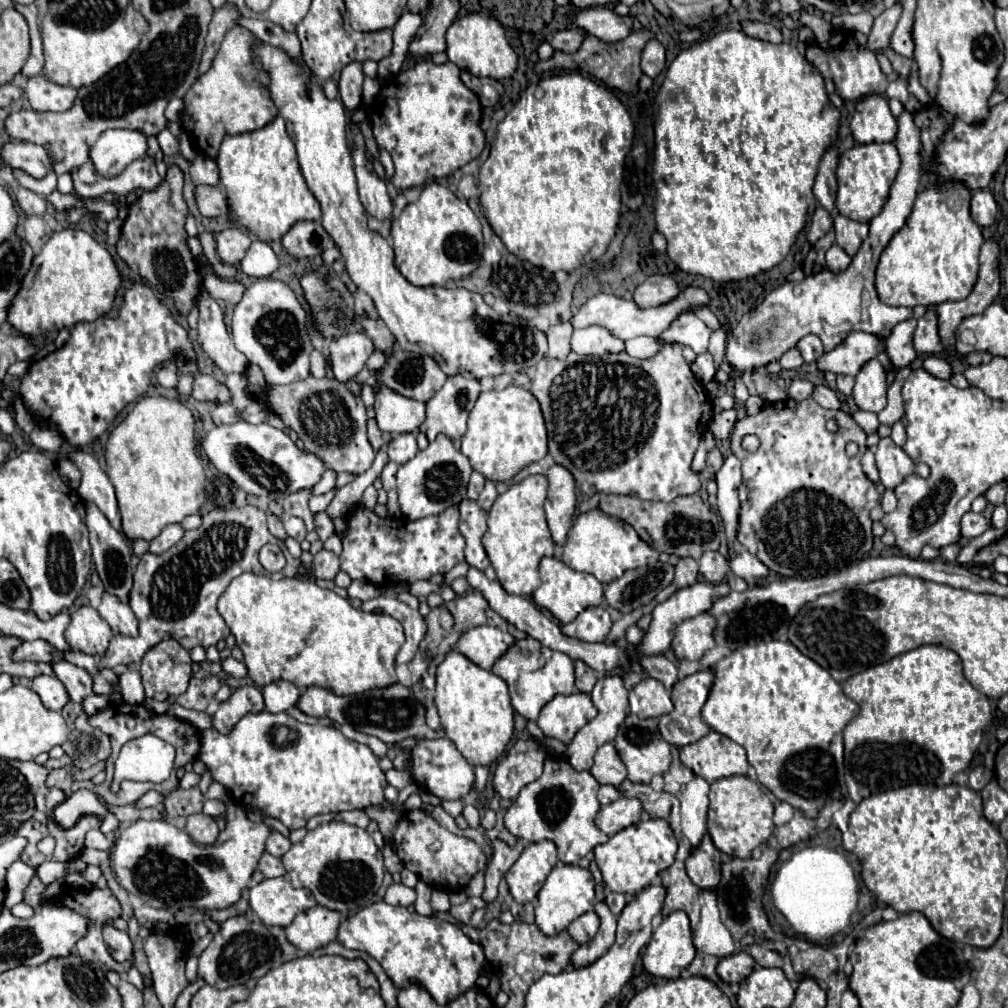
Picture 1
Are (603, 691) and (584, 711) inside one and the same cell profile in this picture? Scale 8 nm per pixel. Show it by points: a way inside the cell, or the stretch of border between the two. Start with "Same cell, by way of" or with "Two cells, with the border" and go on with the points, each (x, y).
Two cells, with the border (567, 745), (574, 739), (580, 728), (583, 728), (590, 720), (597, 716), (596, 707), (590, 695)

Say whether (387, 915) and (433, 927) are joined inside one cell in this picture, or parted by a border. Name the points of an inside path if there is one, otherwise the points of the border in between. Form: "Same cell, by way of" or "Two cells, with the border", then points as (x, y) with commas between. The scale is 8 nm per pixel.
Same cell, by way of (419, 918)

